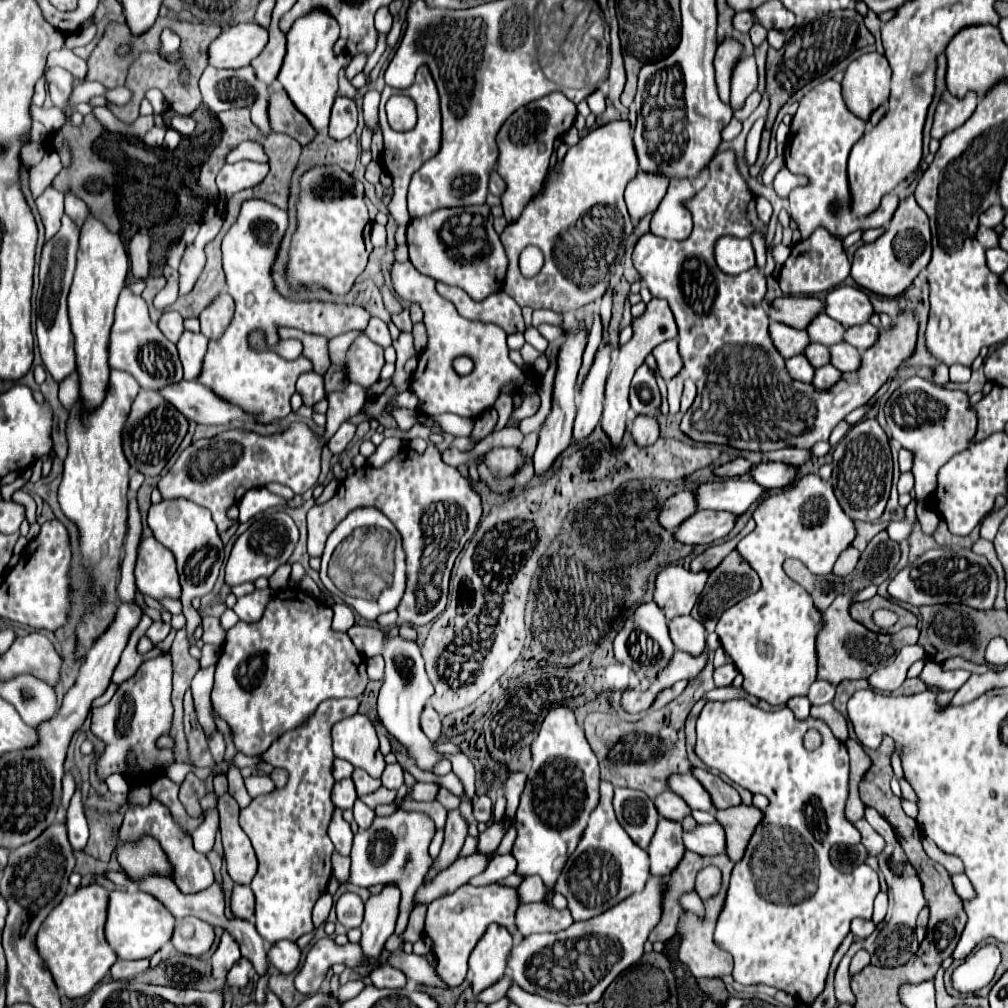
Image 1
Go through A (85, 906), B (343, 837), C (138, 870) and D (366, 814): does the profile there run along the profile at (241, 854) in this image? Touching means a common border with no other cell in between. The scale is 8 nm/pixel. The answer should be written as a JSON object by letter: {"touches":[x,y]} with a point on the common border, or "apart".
{"A":"apart","B":"apart","C":"apart","D":"apart"}

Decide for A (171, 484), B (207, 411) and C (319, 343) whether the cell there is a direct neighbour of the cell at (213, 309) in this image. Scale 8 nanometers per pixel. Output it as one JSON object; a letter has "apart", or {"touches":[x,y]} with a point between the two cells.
{"A":"apart","B":"apart","C":"apart"}

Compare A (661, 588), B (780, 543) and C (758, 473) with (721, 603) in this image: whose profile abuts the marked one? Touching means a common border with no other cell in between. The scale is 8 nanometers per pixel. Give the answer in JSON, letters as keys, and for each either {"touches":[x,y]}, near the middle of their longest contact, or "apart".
{"A":{"touches":[701,592]},"B":{"touches":[749,594]},"C":"apart"}

